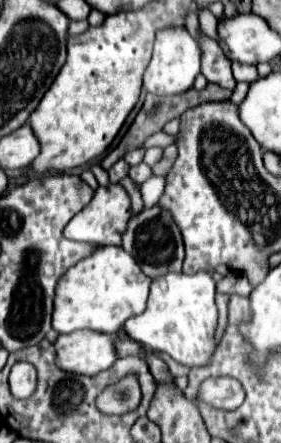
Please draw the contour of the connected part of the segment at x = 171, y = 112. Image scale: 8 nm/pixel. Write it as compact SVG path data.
M209 82L203 90L189 88L187 92L183 92L183 94L175 94L175 96L155 96L155 94L147 94L147 98L145 98L145 102L143 102L141 110L137 112L137 116L135 116L135 120L133 120L131 128L127 130L127 134L123 136L123 140L119 142L119 146L117 146L115 150L111 150L111 152L103 158L101 166L103 166L105 170L109 170L109 168L111 168L117 160L121 160L127 152L131 152L131 150L139 148L139 146L145 142L145 138L147 138L147 136L151 136L151 134L159 132L159 130L161 130L161 128L163 128L169 120L179 118L179 116L181 116L187 108L193 108L193 106L201 104L203 100L205 100L205 102L211 102L211 100L229 100L229 98L231 98L231 90L221 88L219 84L213 84L213 82Z

